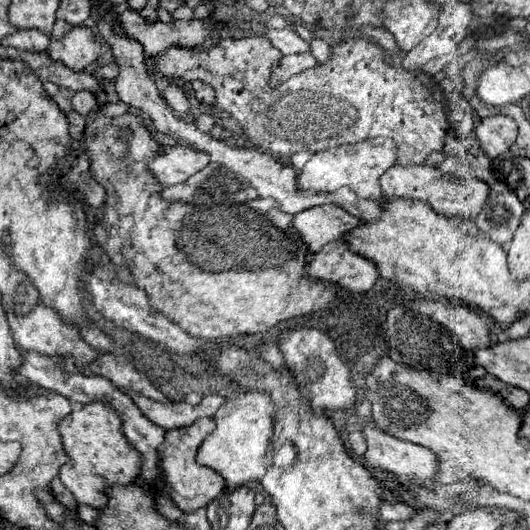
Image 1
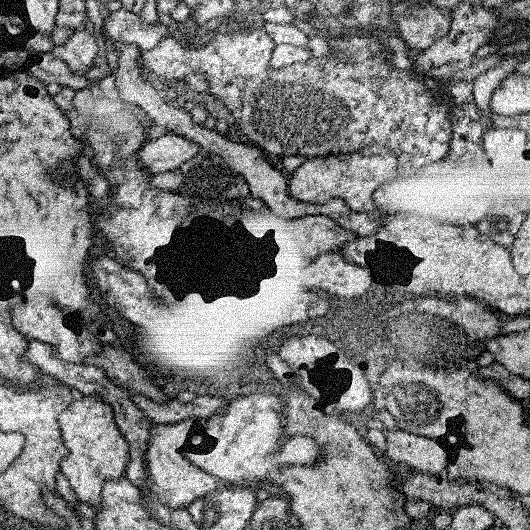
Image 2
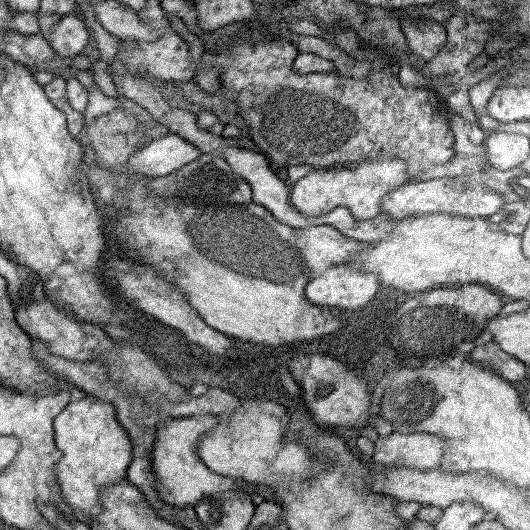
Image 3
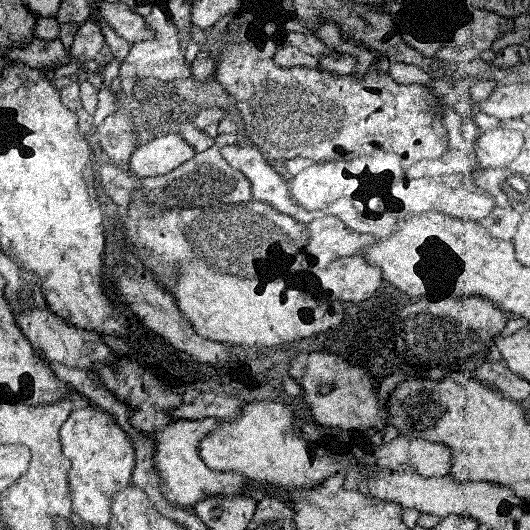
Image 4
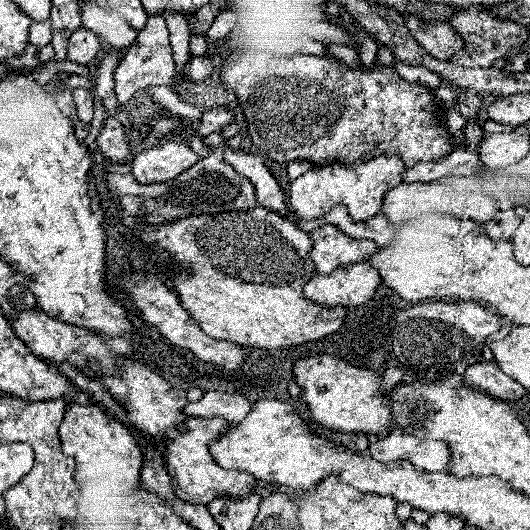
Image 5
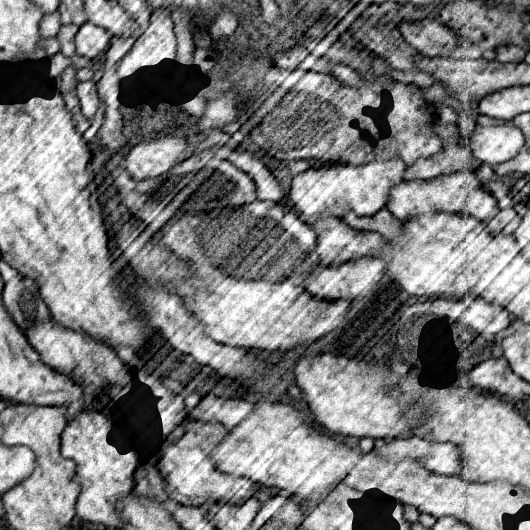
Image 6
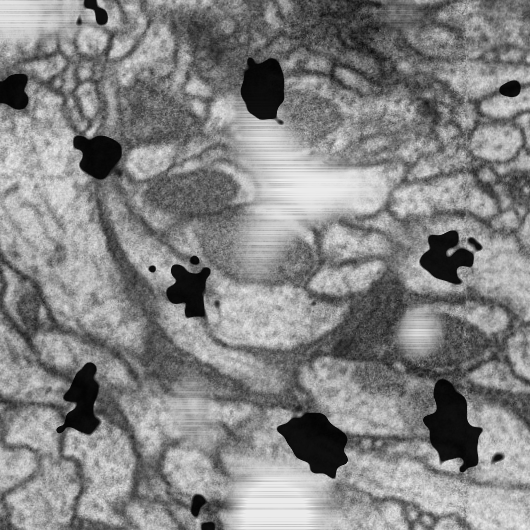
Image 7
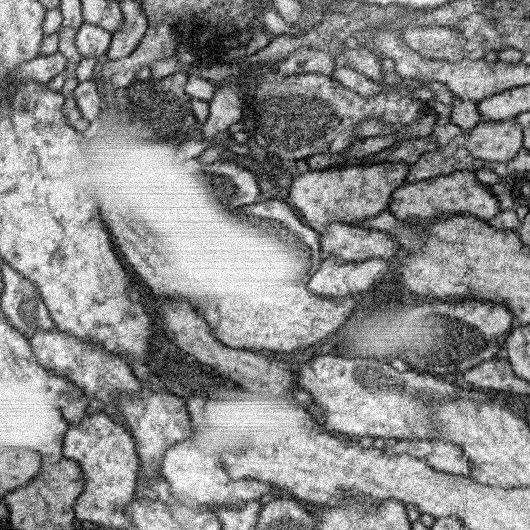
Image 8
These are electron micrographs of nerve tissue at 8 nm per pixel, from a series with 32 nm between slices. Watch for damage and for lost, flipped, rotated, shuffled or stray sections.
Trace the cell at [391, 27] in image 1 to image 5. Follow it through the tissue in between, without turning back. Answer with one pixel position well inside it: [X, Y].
[442, 41]

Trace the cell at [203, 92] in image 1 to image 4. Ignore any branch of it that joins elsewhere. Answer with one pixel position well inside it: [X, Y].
[202, 69]

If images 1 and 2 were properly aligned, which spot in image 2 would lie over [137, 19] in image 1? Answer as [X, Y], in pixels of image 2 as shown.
[134, 17]

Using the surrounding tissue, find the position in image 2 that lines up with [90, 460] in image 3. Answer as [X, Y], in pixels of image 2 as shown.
[95, 459]

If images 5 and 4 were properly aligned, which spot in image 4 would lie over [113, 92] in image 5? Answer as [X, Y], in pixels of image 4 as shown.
[117, 85]

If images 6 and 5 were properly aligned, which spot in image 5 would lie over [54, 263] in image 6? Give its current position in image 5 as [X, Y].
[47, 262]

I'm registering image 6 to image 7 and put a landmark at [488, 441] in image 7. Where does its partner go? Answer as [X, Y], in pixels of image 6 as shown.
[488, 441]

